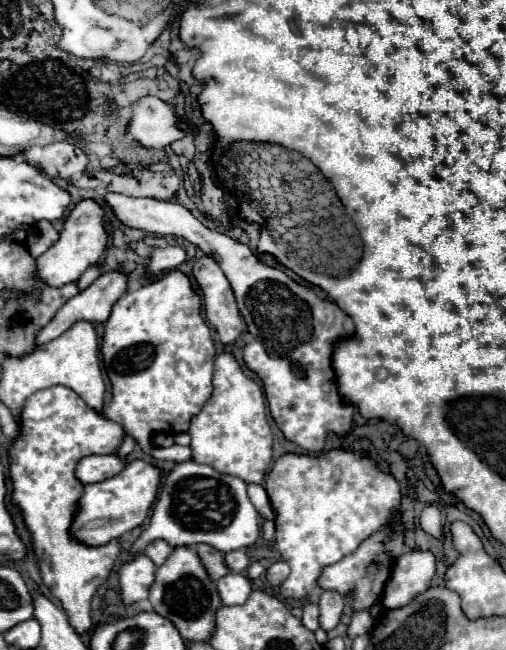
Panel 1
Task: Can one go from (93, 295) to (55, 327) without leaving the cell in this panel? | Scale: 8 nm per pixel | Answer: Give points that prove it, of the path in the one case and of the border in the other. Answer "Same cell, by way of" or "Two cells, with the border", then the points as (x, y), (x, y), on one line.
Same cell, by way of (73, 311)

